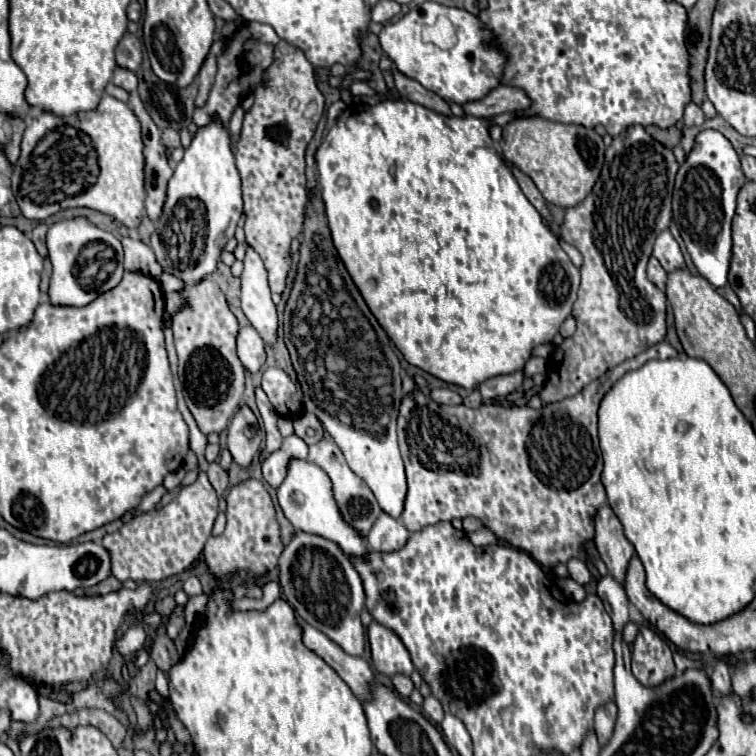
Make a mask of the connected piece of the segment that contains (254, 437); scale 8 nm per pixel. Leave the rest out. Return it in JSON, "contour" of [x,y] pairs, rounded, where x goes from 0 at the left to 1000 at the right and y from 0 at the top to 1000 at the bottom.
{"contour":[[[319,537],[300,566],[300,590],[316,616],[329,616],[345,587],[343,561],[329,537]]]}

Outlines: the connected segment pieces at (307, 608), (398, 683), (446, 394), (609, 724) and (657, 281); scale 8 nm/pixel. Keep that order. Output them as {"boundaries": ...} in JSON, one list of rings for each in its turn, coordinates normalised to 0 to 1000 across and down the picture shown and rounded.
{"boundaries":[[[[393,704],[369,738],[369,772],[377,794],[390,804],[398,820],[425,833],[459,865],[480,868],[483,831],[478,828],[475,812],[483,802],[483,783],[475,759],[443,717]]],[[[525,892],[525,894],[520,894],[520,897],[517,897],[517,902],[520,902],[522,913],[528,915],[528,921],[533,921],[533,923],[541,923],[541,918],[546,915],[546,902],[544,902],[544,897],[541,897],[541,894]]],[[[578,513],[567,524],[581,534],[610,534],[612,532],[604,519],[597,519],[597,516],[589,516],[589,513]]],[[[803,929],[800,934],[795,934],[787,942],[787,971],[792,979],[792,987],[800,987],[811,971],[813,963],[813,952],[816,952],[816,934],[813,929]]],[[[858,341],[858,352],[856,352],[856,368],[872,381],[880,386],[880,370],[882,370],[882,360],[872,352],[872,344],[869,341]]]]}

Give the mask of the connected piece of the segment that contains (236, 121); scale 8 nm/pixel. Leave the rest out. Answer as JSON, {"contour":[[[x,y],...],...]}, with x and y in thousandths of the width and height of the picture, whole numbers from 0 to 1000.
{"contour":[[[316,138],[316,140],[311,143],[311,151],[308,151],[306,159],[303,159],[303,175],[306,175],[306,180],[308,180],[308,188],[313,188],[313,183],[316,183],[319,161],[321,161],[321,151],[324,151],[324,146],[321,146],[321,140]]]}

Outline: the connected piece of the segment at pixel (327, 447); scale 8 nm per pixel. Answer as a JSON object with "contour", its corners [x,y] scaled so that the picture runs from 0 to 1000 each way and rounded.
{"contour":[[[422,582],[419,587],[411,587],[409,590],[409,603],[406,603],[406,611],[411,614],[419,614],[435,632],[438,632],[438,640],[440,640],[440,656],[443,656],[443,664],[448,669],[448,677],[454,680],[454,688],[470,698],[475,704],[475,709],[483,714],[485,704],[491,701],[493,690],[499,688],[499,683],[504,680],[504,672],[493,656],[493,651],[488,648],[488,643],[467,627],[467,622],[459,616],[451,595],[446,593],[446,587],[440,582]]]}

